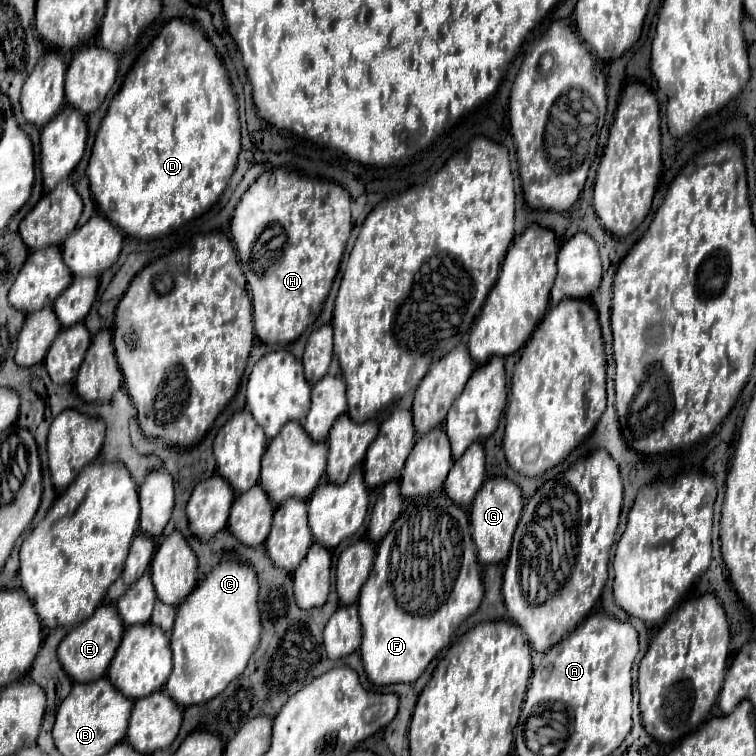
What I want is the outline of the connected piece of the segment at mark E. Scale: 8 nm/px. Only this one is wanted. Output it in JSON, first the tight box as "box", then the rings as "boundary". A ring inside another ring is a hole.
{"box":[56,602,124,682],"boundary":[[[104,602],[94,610],[94,614],[88,620],[84,620],[64,636],[64,640],[58,644],[56,650],[58,662],[74,682],[92,682],[106,674],[106,668],[116,652],[116,646],[120,644],[122,632],[124,632],[124,622],[116,606]]]}

